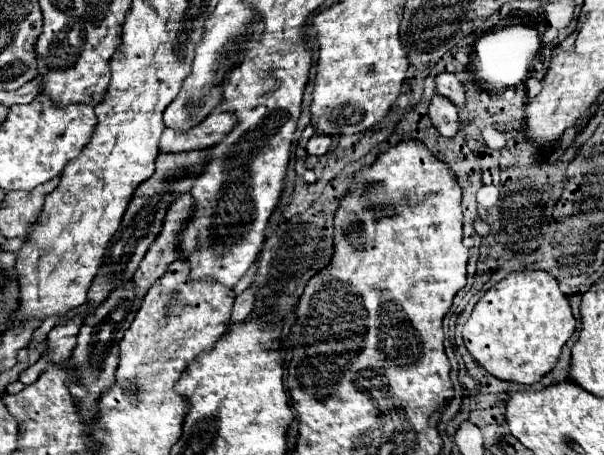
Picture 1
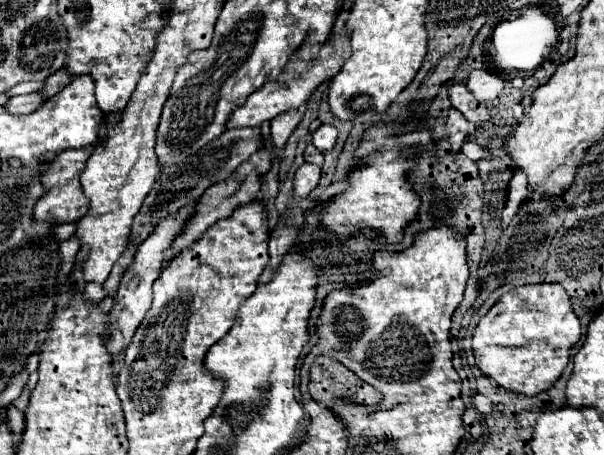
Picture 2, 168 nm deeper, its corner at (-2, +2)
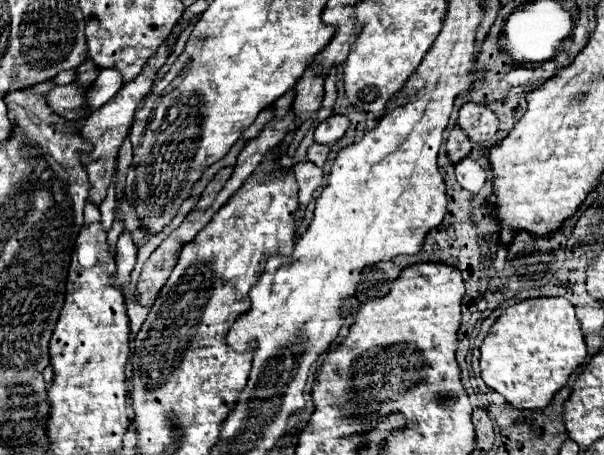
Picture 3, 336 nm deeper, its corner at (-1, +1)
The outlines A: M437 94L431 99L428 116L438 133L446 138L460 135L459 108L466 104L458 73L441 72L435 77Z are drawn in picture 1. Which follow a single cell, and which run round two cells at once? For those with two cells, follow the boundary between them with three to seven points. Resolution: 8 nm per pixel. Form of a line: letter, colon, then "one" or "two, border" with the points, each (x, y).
A: two, border (437, 94), (444, 96), (458, 108)

